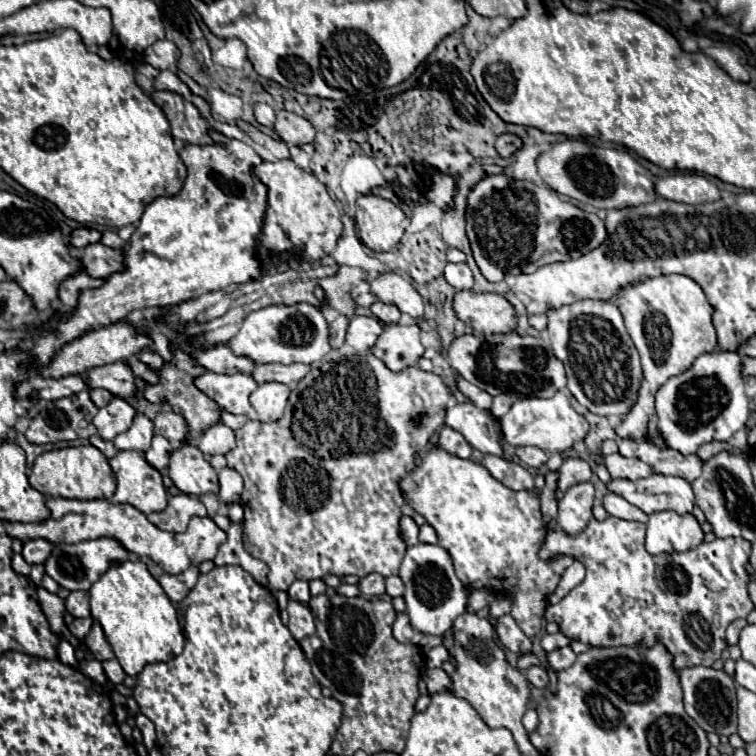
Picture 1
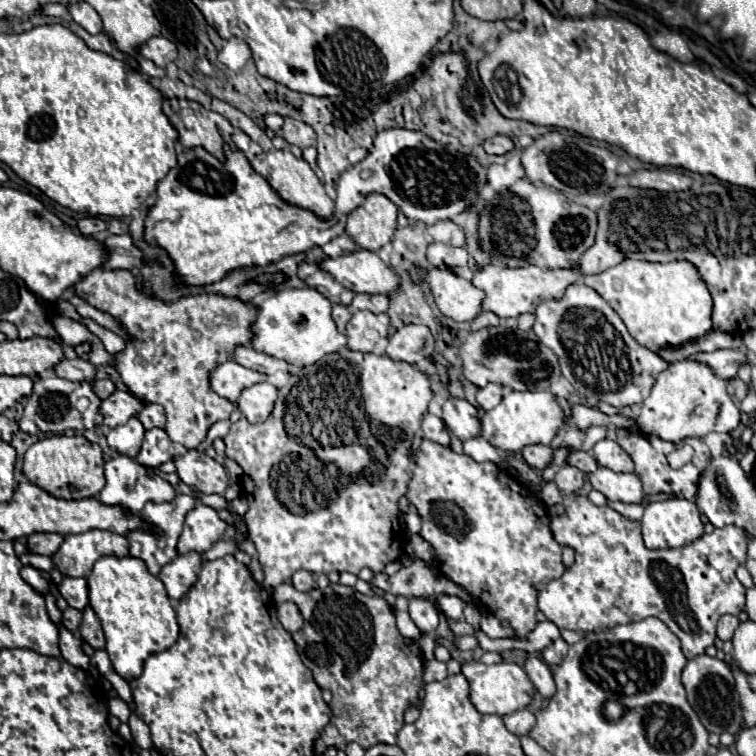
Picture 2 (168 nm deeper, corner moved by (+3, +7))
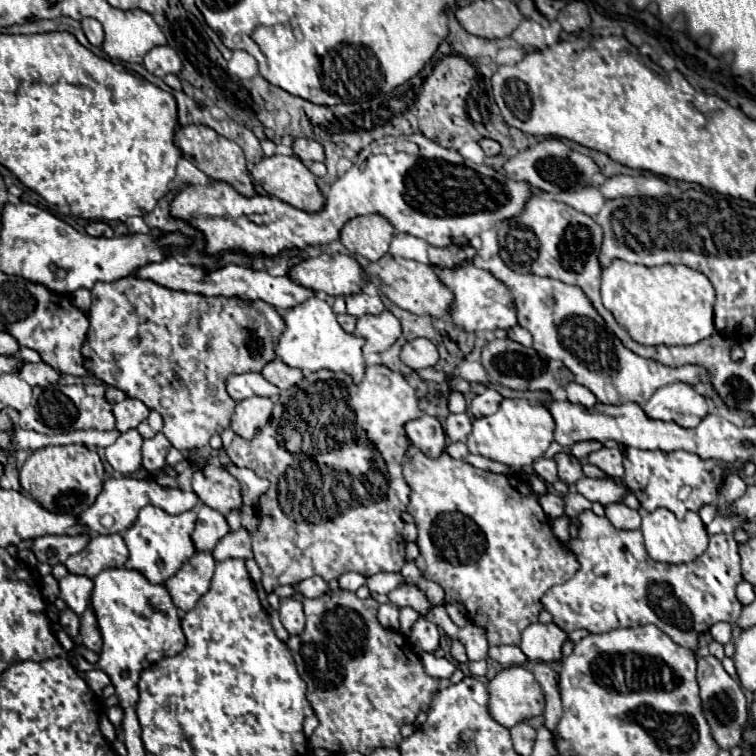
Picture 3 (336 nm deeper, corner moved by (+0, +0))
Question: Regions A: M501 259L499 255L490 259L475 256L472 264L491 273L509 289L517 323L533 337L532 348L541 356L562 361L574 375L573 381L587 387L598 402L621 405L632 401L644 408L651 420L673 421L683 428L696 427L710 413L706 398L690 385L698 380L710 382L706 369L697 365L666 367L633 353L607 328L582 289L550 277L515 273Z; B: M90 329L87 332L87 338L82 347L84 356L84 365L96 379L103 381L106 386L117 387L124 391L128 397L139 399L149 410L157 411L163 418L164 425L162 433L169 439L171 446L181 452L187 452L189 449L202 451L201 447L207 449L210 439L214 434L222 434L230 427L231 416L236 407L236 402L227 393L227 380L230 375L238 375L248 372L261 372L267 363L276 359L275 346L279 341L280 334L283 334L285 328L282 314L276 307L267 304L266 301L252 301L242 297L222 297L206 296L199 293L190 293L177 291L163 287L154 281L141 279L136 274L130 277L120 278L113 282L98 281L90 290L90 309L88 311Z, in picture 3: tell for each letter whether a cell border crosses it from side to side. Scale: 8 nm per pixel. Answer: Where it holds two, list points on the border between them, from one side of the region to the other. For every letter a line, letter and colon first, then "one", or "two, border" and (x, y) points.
A: two, border (689, 384), (679, 381), (665, 384), (646, 401), (643, 405), (644, 407)
B: one

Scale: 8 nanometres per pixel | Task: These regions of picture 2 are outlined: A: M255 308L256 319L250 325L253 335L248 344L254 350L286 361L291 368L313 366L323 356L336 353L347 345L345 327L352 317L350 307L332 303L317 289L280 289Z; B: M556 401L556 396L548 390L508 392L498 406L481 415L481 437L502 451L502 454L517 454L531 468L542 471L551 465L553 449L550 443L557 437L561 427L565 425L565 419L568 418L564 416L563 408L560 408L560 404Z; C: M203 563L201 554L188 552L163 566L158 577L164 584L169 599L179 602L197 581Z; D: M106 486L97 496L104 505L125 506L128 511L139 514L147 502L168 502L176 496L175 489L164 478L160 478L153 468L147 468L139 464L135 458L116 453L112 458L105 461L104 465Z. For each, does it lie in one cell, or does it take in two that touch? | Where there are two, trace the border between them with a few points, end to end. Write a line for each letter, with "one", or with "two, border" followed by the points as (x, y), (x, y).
A: two, border (334, 303), (331, 307), (330, 315), (335, 327), (344, 333)
B: two, border (549, 445), (528, 444), (519, 455)
C: one
D: one

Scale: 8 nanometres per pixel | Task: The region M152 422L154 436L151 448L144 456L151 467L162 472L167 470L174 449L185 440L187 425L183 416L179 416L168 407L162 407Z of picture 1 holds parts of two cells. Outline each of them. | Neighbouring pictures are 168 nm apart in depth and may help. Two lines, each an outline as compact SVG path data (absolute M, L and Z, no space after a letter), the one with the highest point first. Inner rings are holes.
M162 407L152 422L154 435L161 435L176 445L182 444L182 441L185 440L187 425L183 416L174 413L170 408Z
M154 435L152 437L151 448L144 453L144 456L151 467L155 467L160 472L166 471L171 455L176 447L176 444L170 443L165 437Z

